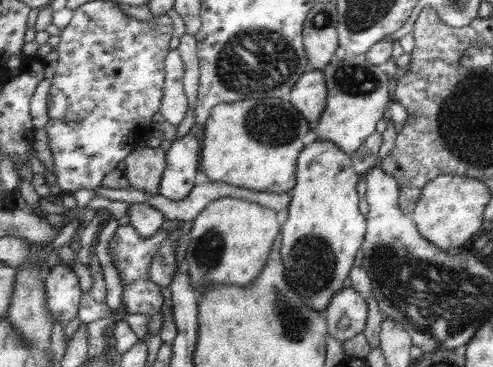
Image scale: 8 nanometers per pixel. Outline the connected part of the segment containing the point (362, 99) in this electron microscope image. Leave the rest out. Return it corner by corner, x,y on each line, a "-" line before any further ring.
347,52
343,59
336,59
322,69
327,86
327,101
316,122
315,135
319,141
335,143
343,153
351,156
363,141
375,133
375,125
383,119
391,102
392,80
384,68
367,61
366,55

